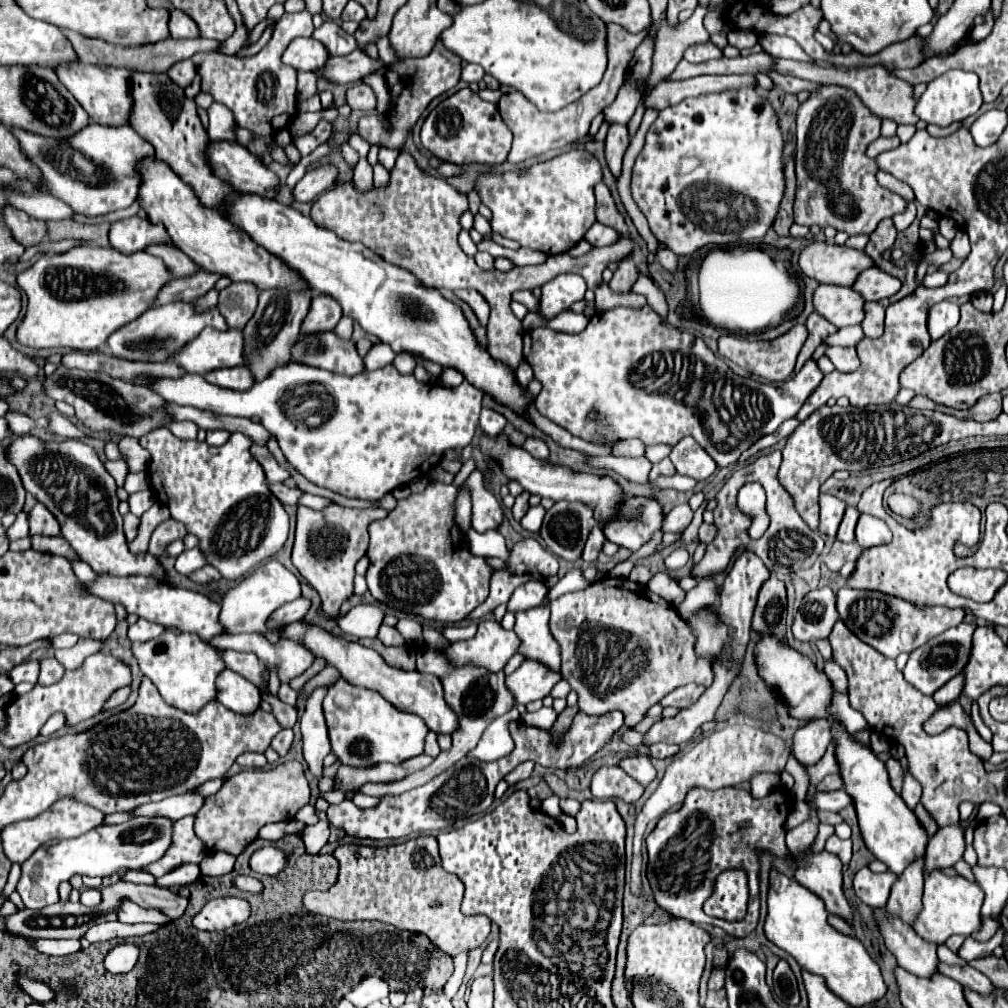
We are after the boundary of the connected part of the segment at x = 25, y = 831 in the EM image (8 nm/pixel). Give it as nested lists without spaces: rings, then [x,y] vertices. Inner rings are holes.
[[[69,797],[57,801],[51,809],[47,809],[45,813],[41,813],[35,819],[27,819],[27,821],[17,821],[13,825],[7,825],[1,831],[1,841],[3,841],[3,851],[7,855],[9,861],[17,861],[23,863],[35,849],[37,845],[49,841],[49,839],[67,839],[67,837],[79,837],[85,831],[97,827],[103,821],[103,813],[97,811],[95,807],[89,807],[85,803],[73,801]]]

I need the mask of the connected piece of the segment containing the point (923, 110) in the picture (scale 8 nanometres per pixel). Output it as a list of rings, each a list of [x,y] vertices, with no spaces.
[[[957,69],[957,71],[943,73],[941,77],[933,79],[927,85],[925,93],[921,95],[921,99],[915,105],[915,113],[925,123],[933,123],[933,125],[939,125],[939,127],[947,127],[953,121],[963,121],[969,115],[977,113],[979,107],[981,107],[981,103],[983,103],[983,95],[979,91],[979,77],[975,73],[959,71]]]

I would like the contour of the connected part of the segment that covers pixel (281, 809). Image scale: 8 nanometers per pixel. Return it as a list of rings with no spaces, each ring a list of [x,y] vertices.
[[[285,761],[273,769],[241,771],[229,777],[215,795],[205,799],[205,805],[195,819],[195,833],[205,841],[209,851],[239,855],[253,839],[257,839],[257,833],[265,823],[293,819],[305,803],[309,803],[309,783],[299,761]]]

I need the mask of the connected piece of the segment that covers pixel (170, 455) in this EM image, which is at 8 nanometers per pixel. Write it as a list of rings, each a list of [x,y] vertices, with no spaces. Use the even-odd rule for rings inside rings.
[[[161,427],[141,437],[139,443],[151,453],[147,473],[155,499],[167,505],[175,521],[181,521],[189,533],[197,535],[201,553],[205,555],[207,563],[221,573],[223,579],[229,581],[241,579],[255,565],[275,555],[283,547],[289,531],[289,517],[281,501],[277,501],[277,497],[273,497],[273,493],[269,491],[263,467],[251,457],[249,453],[251,439],[247,435],[233,433],[225,445],[211,447],[207,443],[173,437],[173,433],[167,427]]]

